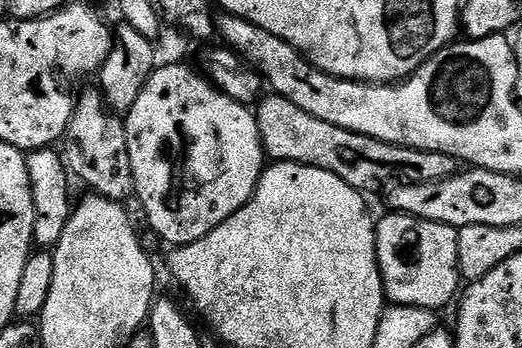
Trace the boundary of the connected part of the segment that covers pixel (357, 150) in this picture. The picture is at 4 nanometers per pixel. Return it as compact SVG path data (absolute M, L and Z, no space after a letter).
M275 93L265 94L254 114L258 121L258 133L262 137L264 153L269 160L326 169L342 177L346 185L361 193L380 190L383 192L393 185L413 187L433 183L439 179L448 179L458 171L457 160L451 159L446 153L399 147L359 135L350 129L342 129L338 125L330 125L326 121L318 121L318 117L302 113L298 105L293 105L286 101L286 97Z

